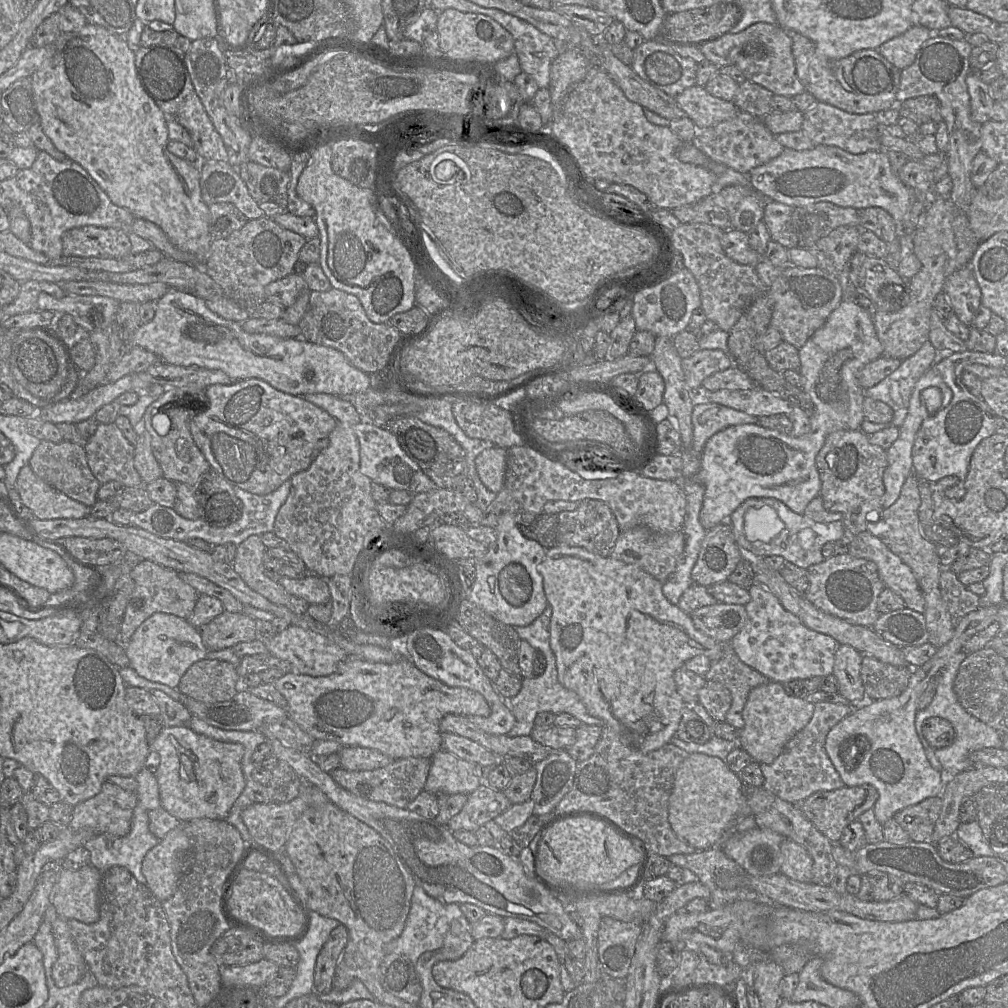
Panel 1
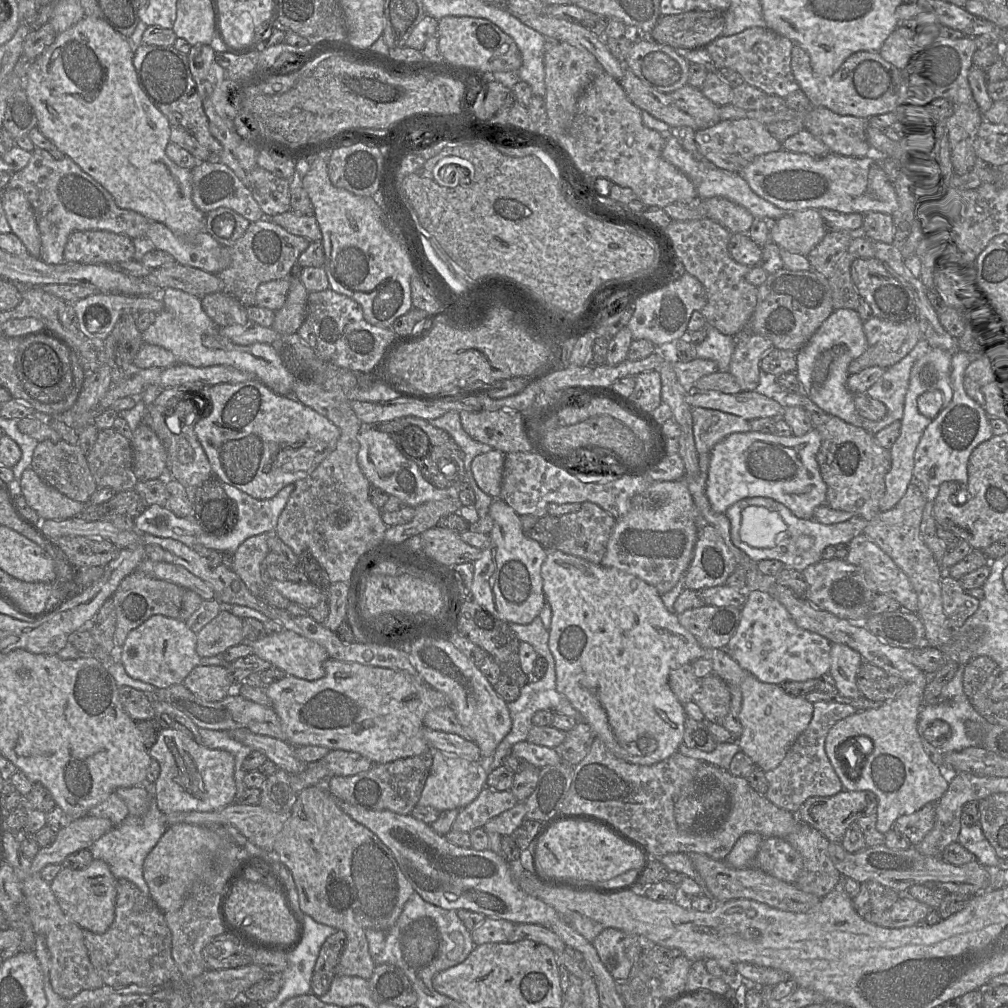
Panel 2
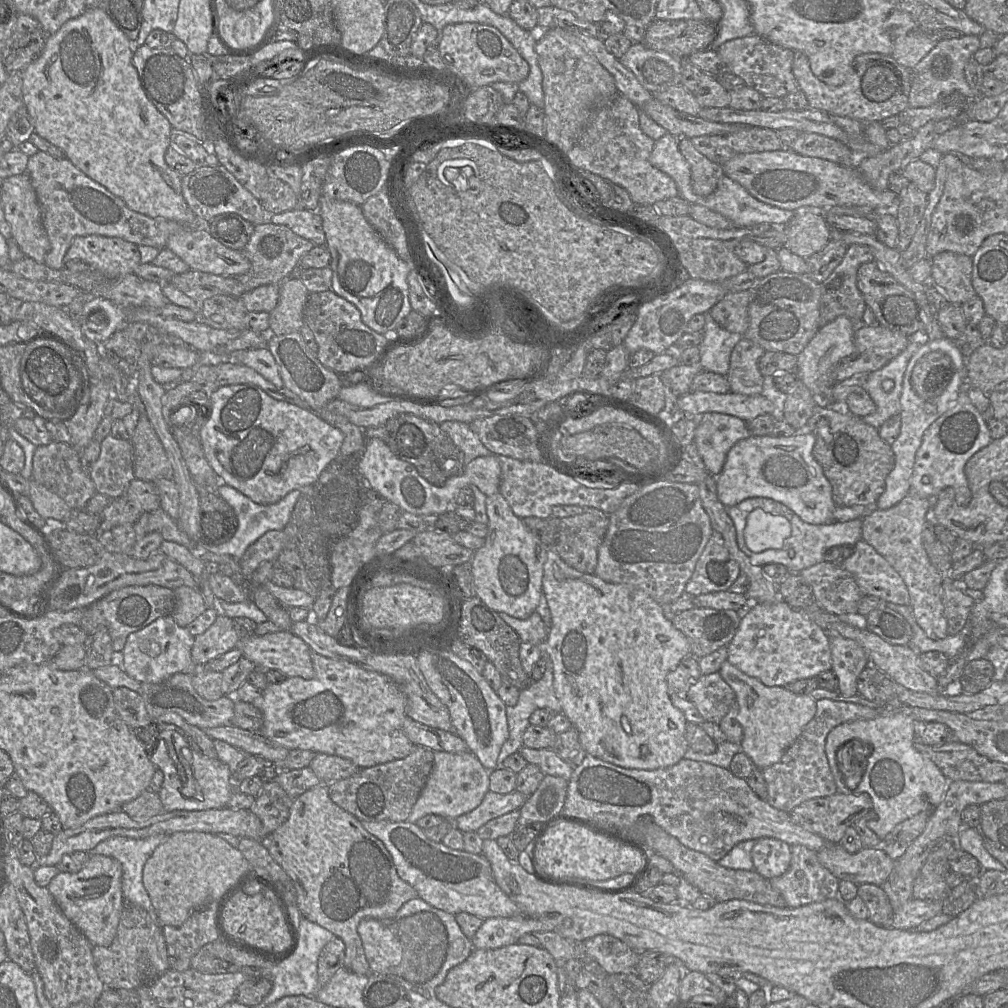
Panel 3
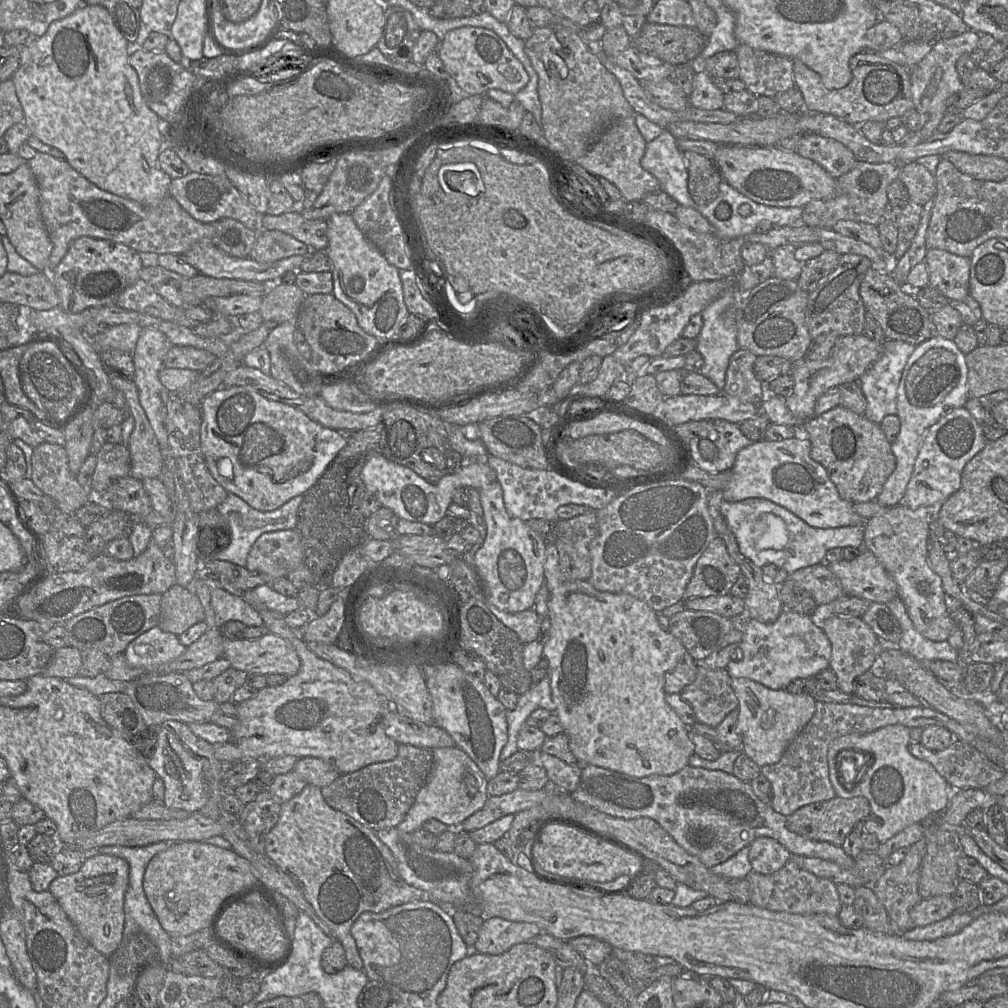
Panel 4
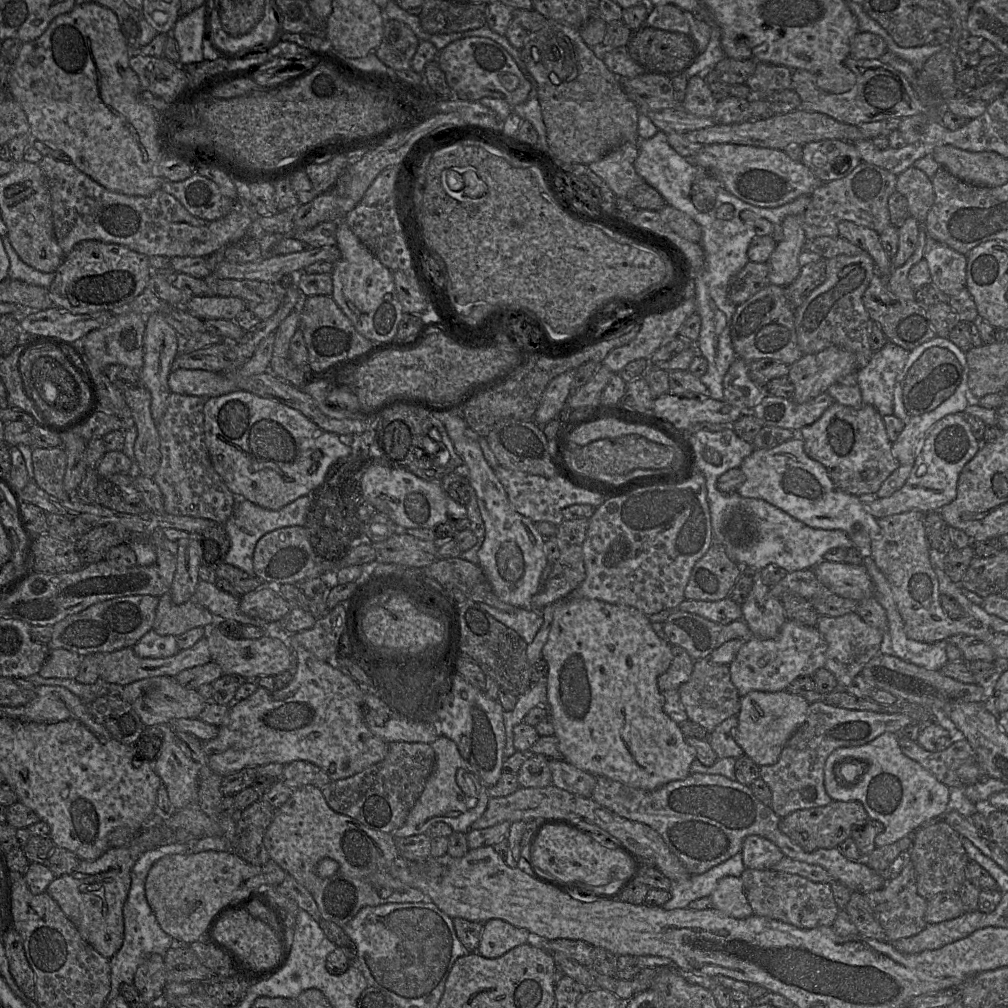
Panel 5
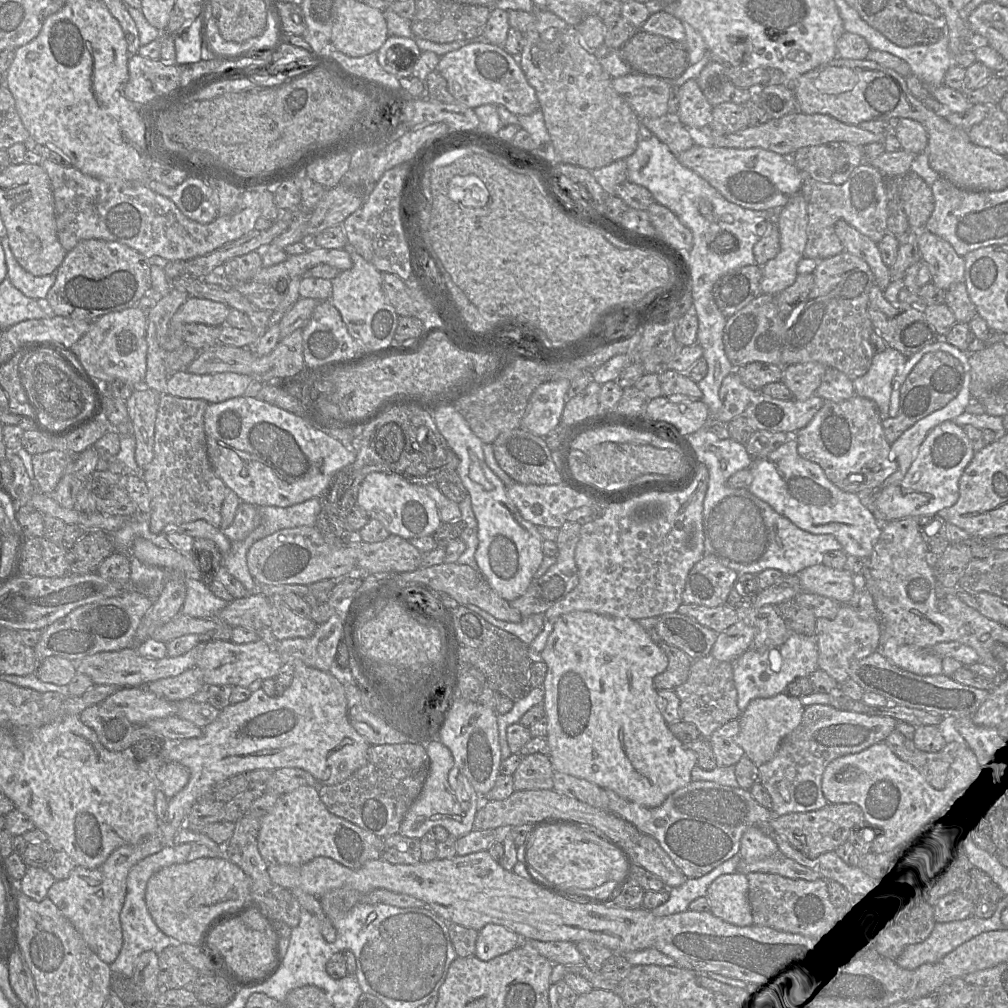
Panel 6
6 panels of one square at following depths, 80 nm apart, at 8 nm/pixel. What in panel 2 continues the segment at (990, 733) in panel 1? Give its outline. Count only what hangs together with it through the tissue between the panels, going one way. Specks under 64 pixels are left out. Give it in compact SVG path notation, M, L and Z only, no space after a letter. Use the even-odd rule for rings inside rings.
M959 665L953 679L942 689L939 699L934 703L924 704L918 717L917 732L920 739L924 738L923 733L932 721L942 720L949 724L951 737L938 748L943 755L948 752L961 751L968 747L982 745L982 735L987 721L973 708L963 691L964 668L965 665Z

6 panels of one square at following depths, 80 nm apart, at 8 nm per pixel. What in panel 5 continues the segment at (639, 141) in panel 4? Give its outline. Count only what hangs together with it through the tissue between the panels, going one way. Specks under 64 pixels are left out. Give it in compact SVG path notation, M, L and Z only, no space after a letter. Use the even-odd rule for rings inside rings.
M626 142L602 159L588 164L588 167L609 186L616 197L626 197L630 189L645 183L634 168L638 154L639 143Z

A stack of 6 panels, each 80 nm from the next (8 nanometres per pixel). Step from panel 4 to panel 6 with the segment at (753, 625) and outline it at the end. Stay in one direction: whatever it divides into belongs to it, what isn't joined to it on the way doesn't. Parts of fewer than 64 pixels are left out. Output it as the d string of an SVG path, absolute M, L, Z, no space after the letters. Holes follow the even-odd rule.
M790 632L786 641L778 647L766 651L749 648L733 662L737 706L742 713L751 700L755 698L769 698L786 692L790 682L799 677L809 677L816 669L818 669L816 637Z

